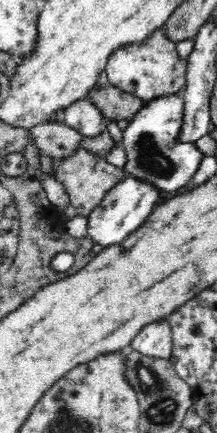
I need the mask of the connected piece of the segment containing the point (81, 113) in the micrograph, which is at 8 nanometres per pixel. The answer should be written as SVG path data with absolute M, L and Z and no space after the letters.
M88 99L74 101L63 113L62 123L78 130L84 137L93 138L108 132L107 125L112 121Z

